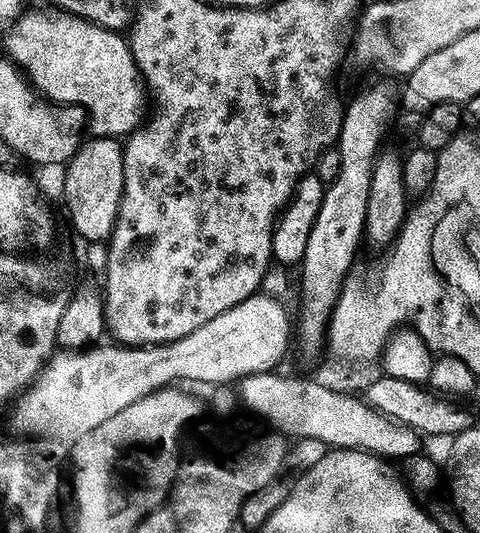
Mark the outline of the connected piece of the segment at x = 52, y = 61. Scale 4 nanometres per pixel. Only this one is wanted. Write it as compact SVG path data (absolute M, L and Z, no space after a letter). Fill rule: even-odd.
M59 10L48 12L21 11L11 28L7 29L4 44L8 47L7 59L11 60L41 96L61 105L75 106L86 113L86 128L92 136L124 138L140 127L146 116L146 89L140 71L132 57L127 39L117 31L92 24L77 16Z

